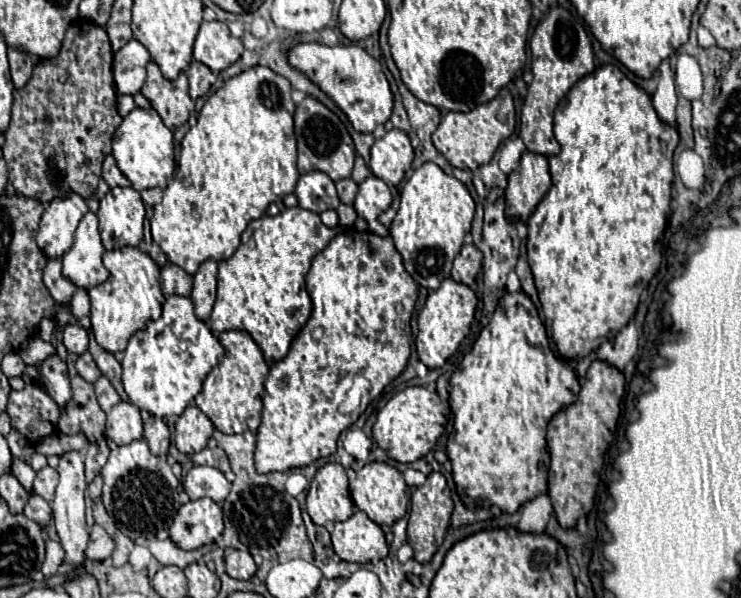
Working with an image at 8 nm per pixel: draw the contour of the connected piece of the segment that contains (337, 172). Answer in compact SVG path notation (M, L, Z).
M306 96L294 112L294 130L296 130L296 142L298 142L298 172L306 174L312 170L320 170L328 174L334 182L342 178L350 178L354 168L354 142L346 130L346 126L340 122L340 118L328 110L322 102L318 102L312 96Z

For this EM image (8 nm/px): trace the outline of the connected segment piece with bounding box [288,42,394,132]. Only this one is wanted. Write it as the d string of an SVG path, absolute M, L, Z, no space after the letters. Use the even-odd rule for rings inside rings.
M296 44L288 52L288 62L302 70L312 82L316 82L348 116L358 132L372 132L378 124L384 124L392 114L392 92L380 64L360 46L326 46L326 44Z

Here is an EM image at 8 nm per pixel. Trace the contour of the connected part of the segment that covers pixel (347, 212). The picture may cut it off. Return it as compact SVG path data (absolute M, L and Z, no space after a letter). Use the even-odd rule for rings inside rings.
M341 203L337 209L339 216L339 225L340 226L352 226L358 215L355 212L353 205L346 205Z

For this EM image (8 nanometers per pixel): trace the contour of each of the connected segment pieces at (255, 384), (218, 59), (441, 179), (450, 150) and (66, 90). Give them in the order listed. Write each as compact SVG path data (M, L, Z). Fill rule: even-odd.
M228 330L218 336L226 356L208 374L202 392L196 396L196 406L212 420L216 430L224 434L240 434L244 430L256 432L262 414L264 380L268 376L268 364L264 362L262 350L244 330Z
M202 22L194 42L194 60L220 72L234 64L244 52L242 40L234 38L224 22Z
M434 162L422 164L414 170L400 194L400 208L390 224L390 236L394 238L396 250L402 254L406 272L424 288L436 290L442 280L450 276L452 262L458 256L464 236L470 232L474 216L474 200L466 186L448 176Z
M502 88L500 94L486 102L476 106L470 112L448 112L436 132L432 134L432 142L444 158L456 166L456 168L476 168L482 164L488 164L500 146L502 140L506 140L516 126L516 110L514 110L514 100L512 94Z
M76 20L66 32L60 54L40 60L30 82L14 90L12 120L2 148L12 186L42 204L66 198L68 192L88 200L98 188L102 162L112 152L110 142L120 122L106 30L90 20Z

